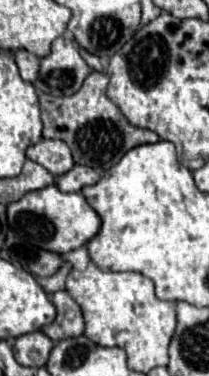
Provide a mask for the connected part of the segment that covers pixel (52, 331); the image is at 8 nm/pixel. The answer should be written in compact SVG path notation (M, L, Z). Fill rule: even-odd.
M68 292L52 294L52 304L56 306L56 320L42 328L42 332L54 342L66 338L78 338L84 334L84 318L76 300Z

